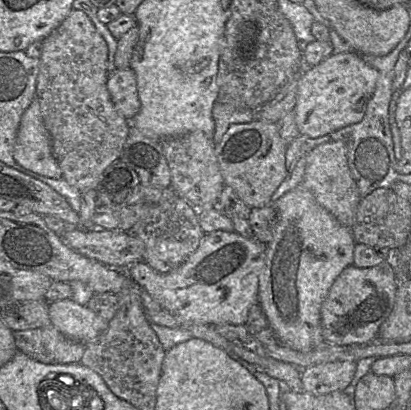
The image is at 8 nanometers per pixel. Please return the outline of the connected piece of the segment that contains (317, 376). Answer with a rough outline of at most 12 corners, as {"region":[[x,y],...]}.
{"region":[[337,360],[301,370],[302,390],[344,391],[356,362]]}

